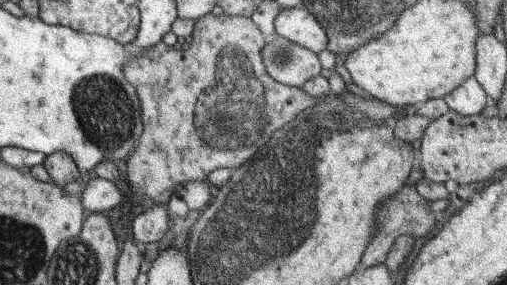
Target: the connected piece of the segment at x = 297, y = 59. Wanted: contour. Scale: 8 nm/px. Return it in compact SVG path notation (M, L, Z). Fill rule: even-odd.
M283 37L264 45L263 59L275 81L295 88L302 88L305 82L317 78L322 69L314 51Z

